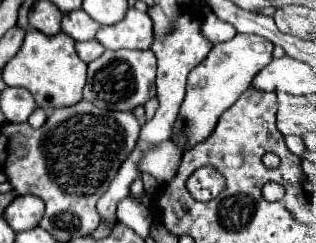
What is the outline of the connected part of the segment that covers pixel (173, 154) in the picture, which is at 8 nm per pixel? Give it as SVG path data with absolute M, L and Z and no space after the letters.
M165 142L157 146L157 150L151 150L141 160L141 172L149 172L155 176L159 186L167 186L171 178L177 176L179 164L181 164L181 150L173 142Z

